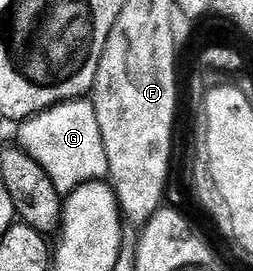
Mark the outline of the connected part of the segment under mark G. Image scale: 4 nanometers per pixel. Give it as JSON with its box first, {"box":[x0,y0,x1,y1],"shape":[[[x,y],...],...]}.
{"box":[19,102,108,194],"shape":[[[69,102],[50,108],[23,121],[19,128],[19,147],[49,175],[61,194],[71,194],[83,184],[100,182],[108,176],[106,146],[91,103]]]}

